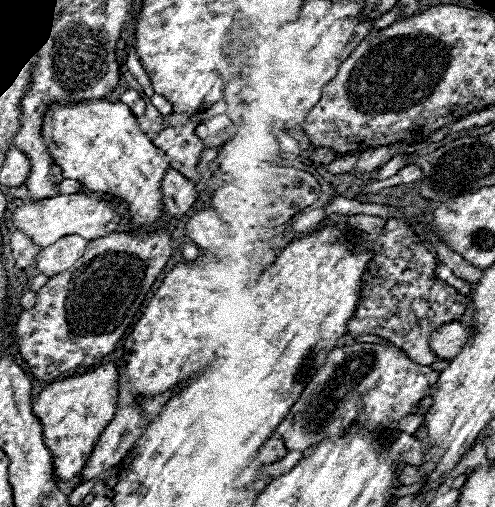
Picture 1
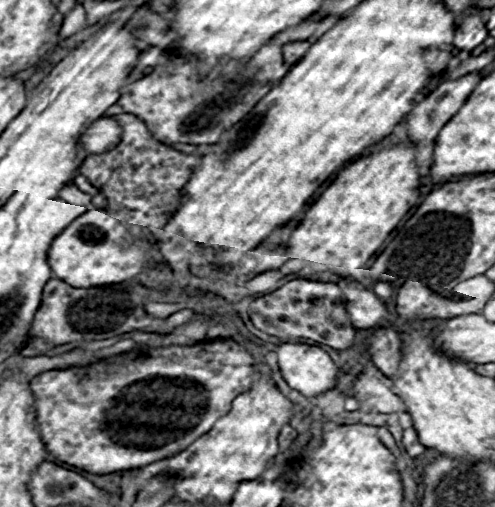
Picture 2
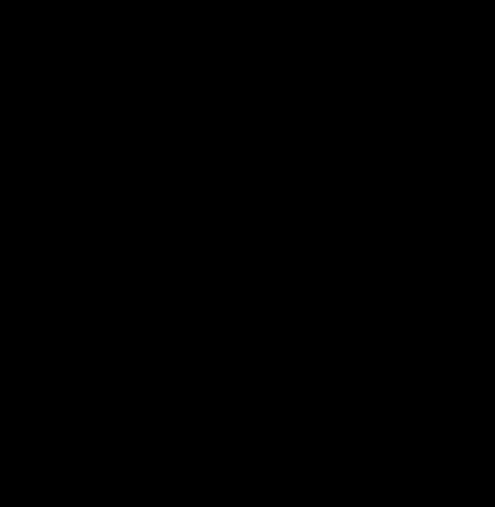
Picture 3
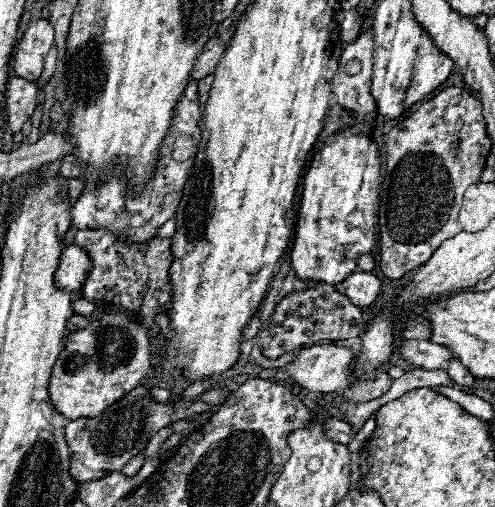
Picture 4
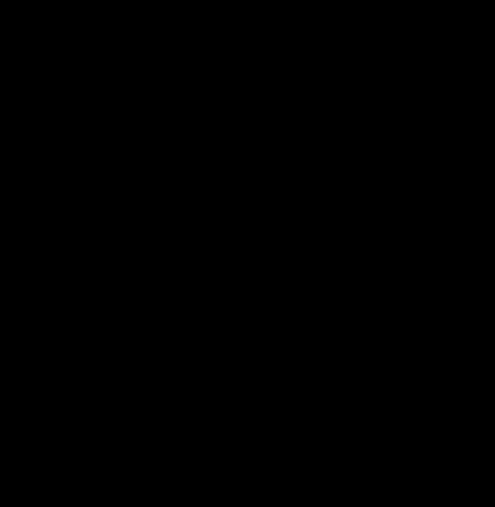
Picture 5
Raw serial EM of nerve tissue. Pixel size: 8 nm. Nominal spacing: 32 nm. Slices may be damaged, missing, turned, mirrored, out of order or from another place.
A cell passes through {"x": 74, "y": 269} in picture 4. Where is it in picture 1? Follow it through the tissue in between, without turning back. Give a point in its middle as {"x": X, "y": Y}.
{"x": 447, "y": 341}

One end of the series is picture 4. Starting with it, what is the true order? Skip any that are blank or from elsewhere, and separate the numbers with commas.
4, 2, 1

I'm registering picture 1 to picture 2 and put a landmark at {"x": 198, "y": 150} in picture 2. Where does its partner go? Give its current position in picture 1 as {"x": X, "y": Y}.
{"x": 353, "y": 338}

